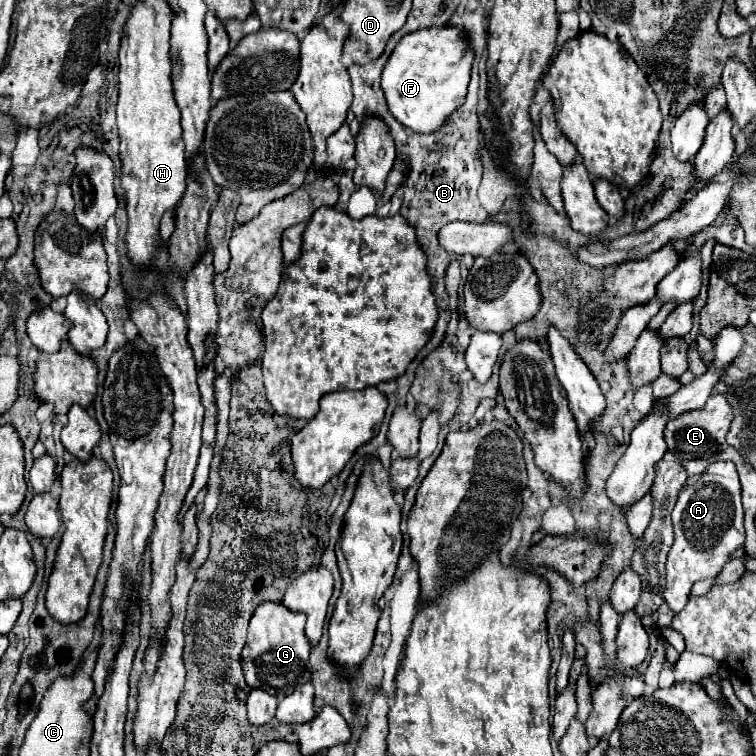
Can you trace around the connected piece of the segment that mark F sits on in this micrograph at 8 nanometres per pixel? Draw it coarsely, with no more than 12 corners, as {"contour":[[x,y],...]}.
{"contour":[[460,32],[406,34],[382,72],[390,114],[438,132],[466,100]]}

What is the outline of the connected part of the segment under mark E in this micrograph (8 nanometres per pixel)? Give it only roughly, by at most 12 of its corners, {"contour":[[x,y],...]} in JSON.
{"contour":[[712,394],[704,408],[674,416],[664,430],[680,462],[728,448],[732,408]]}

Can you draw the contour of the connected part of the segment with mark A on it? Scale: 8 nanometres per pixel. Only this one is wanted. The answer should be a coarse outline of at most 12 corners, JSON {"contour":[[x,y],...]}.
{"contour":[[736,466],[678,494],[664,598],[672,612],[744,544]]}

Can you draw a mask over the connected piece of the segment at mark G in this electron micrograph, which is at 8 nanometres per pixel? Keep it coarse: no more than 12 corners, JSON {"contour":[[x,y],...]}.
{"contour":[[256,608],[242,650],[250,724],[310,680],[306,616]]}

